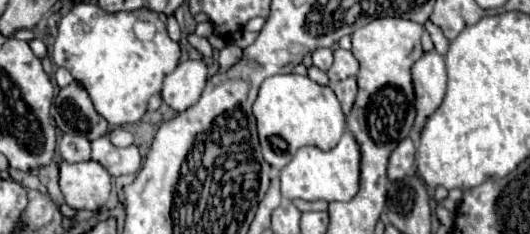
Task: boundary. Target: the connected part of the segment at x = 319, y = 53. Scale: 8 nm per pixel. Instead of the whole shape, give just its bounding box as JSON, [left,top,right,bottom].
[313,49,333,71]

